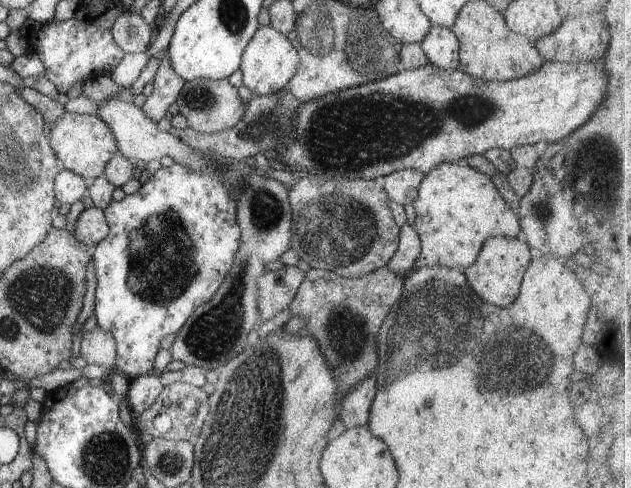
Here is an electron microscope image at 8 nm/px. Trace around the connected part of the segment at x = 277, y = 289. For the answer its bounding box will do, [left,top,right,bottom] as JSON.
[257,266,305,321]

